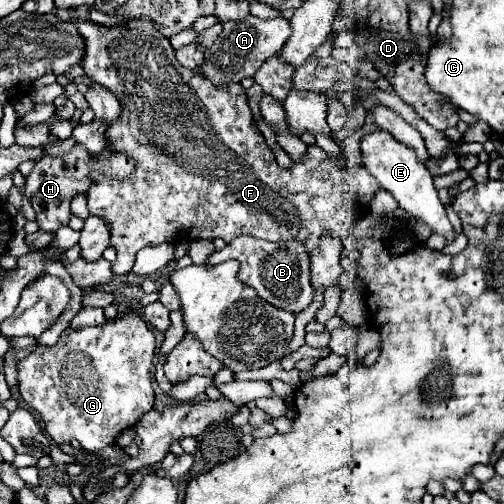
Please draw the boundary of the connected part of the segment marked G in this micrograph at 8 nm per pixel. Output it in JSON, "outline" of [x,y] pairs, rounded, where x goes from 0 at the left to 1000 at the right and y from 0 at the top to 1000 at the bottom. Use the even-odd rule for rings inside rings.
{"outline":[[[258,619],[226,639],[163,655],[127,655],[107,687],[71,683],[67,698],[36,718],[36,774],[52,802],[79,817],[91,857],[115,881],[155,873],[175,897],[194,897],[222,885],[238,857],[262,849],[282,821],[302,813],[306,774],[298,758],[298,726],[306,710],[310,675],[278,623]]]}

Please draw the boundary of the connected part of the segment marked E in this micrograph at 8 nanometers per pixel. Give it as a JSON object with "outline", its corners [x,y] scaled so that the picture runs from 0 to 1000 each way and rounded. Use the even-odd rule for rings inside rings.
{"outline":[[[754,258],[754,262],[742,262],[742,266],[730,266],[718,274],[714,282],[714,298],[718,298],[718,321],[722,321],[722,333],[758,365],[762,377],[770,377],[794,405],[798,417],[806,417],[810,425],[817,425],[817,433],[841,440],[845,448],[857,452],[857,460],[873,464],[885,472],[885,488],[893,488],[905,472],[889,433],[885,433],[885,421],[881,421],[881,409],[877,401],[869,397],[869,381],[857,365],[857,345],[849,341],[845,325],[837,325],[821,298],[806,286],[794,286],[786,282],[770,262]]]}

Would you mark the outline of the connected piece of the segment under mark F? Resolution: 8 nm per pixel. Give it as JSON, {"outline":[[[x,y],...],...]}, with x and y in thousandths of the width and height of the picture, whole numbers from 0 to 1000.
{"outline":[[[155,44],[151,56],[171,75],[171,111],[167,111],[167,123],[163,123],[171,151],[183,155],[187,167],[198,167],[198,171],[214,175],[238,198],[242,214],[250,218],[250,226],[242,222],[238,238],[210,258],[210,278],[218,278],[218,282],[206,294],[206,302],[190,306],[190,310],[214,310],[214,302],[246,302],[246,306],[262,310],[262,317],[270,317],[270,341],[262,341],[262,349],[254,349],[254,357],[222,357],[214,349],[190,349],[190,357],[183,357],[183,365],[175,373],[175,385],[171,385],[179,425],[190,425],[190,429],[214,437],[218,464],[222,464],[222,488],[230,492],[230,504],[234,504],[230,520],[222,524],[226,544],[254,544],[266,528],[266,504],[286,488],[317,484],[317,480],[361,484],[361,480],[381,480],[381,476],[393,476],[393,472],[405,472],[405,476],[440,472],[444,480],[456,480],[476,464],[492,464],[492,468],[524,472],[524,476],[548,480],[548,484],[560,484],[560,480],[571,480],[571,476],[595,476],[595,480],[607,484],[607,500],[619,504],[635,488],[635,476],[643,468],[667,468],[675,476],[698,468],[698,448],[722,425],[722,421],[702,421],[702,417],[706,417],[706,409],[714,409],[718,417],[730,417],[734,397],[726,393],[726,409],[702,401],[702,393],[694,389],[698,373],[687,361],[694,353],[690,333],[675,333],[671,313],[647,313],[647,302],[631,286],[611,294],[611,302],[603,310],[603,321],[587,321],[575,337],[556,333],[548,325],[548,313],[540,313],[540,298],[528,290],[524,270],[516,262],[508,262],[508,254],[500,250],[500,222],[492,214],[484,175],[476,167],[452,167],[452,175],[421,175],[421,167],[413,167],[413,159],[405,159],[405,151],[397,151],[385,139],[373,139],[373,135],[353,127],[349,103],[341,95],[337,79],[325,67],[310,63],[310,60],[262,60],[262,56],[250,56],[250,52],[206,56],[206,52],[194,52],[194,48],[183,48],[183,44]]]}

